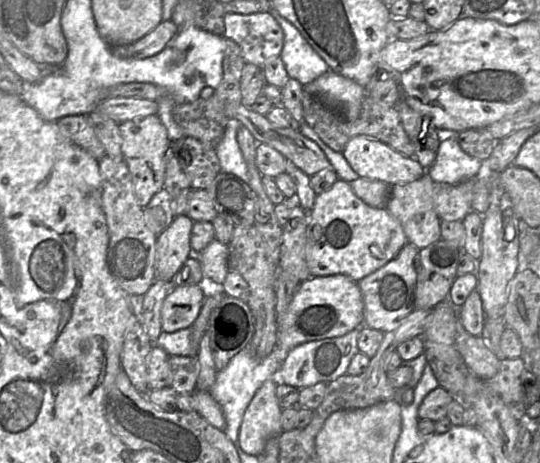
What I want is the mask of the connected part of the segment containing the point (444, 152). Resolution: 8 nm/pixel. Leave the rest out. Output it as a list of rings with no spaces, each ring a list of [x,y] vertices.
[[[456,134],[443,135],[437,156],[428,174],[436,184],[458,184],[482,174],[485,162],[465,153],[456,140]]]

